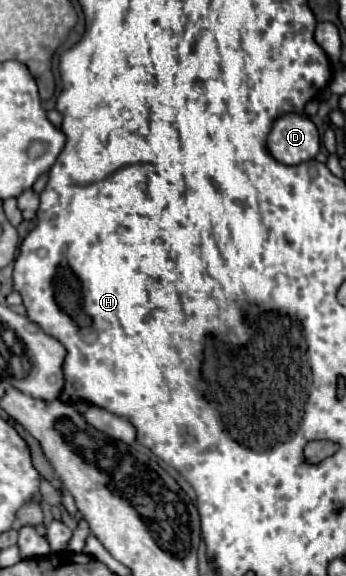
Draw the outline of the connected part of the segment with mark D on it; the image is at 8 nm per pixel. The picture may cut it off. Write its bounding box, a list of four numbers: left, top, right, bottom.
[268,113,320,165]

